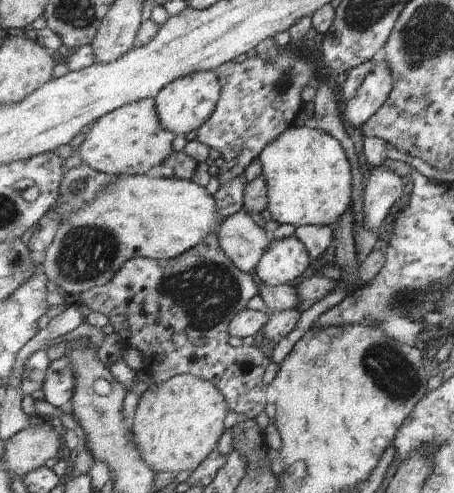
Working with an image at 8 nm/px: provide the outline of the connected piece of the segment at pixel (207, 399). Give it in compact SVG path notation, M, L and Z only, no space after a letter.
M181 374L161 385L142 388L131 429L139 453L156 474L193 473L217 449L229 411L227 399L217 386L201 377Z

